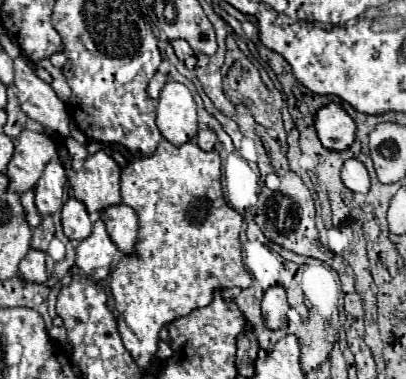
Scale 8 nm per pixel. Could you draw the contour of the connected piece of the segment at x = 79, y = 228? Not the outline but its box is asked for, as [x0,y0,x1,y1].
[61,198,91,240]

